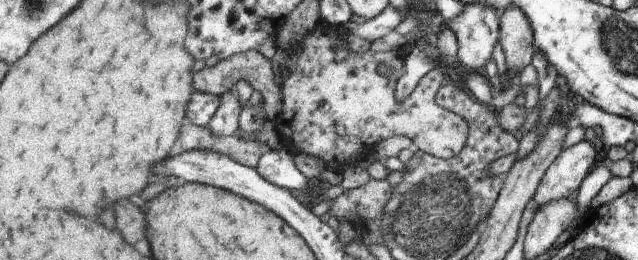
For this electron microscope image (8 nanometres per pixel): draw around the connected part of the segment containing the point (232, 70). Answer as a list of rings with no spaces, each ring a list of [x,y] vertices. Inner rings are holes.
[[[251,49],[243,55],[235,55],[227,61],[221,61],[213,67],[205,67],[195,73],[195,91],[211,93],[211,95],[227,95],[235,91],[237,81],[251,81],[255,87],[263,85],[261,81],[275,77],[273,61],[261,55],[257,49]]]

